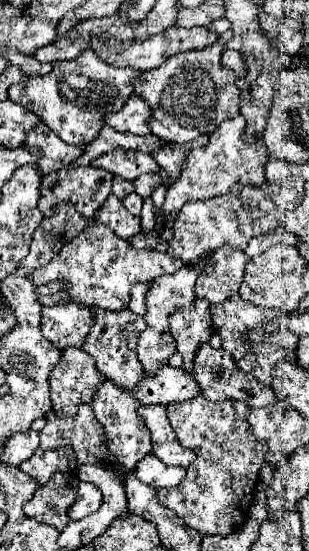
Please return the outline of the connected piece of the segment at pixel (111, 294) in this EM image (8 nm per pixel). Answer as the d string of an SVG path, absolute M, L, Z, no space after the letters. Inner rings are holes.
M95 222L93 226L87 226L83 232L79 232L79 236L75 236L71 242L67 242L61 248L61 252L55 256L55 260L51 260L47 266L37 268L33 272L33 284L39 286L39 284L51 282L51 280L63 280L63 282L71 284L69 290L65 290L65 292L41 296L43 306L51 306L55 302L67 302L67 298L69 298L69 300L83 302L87 306L117 312L117 310L125 310L129 306L133 284L137 284L137 282L147 284L155 276L175 274L181 266L183 266L181 259L157 252L157 250L147 250L147 248L137 250L127 240L115 236L111 232L111 228Z

